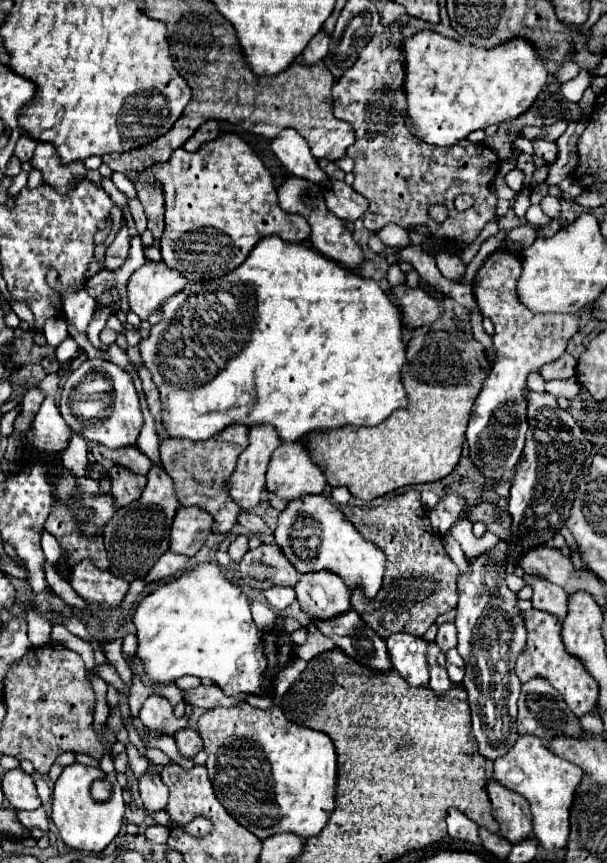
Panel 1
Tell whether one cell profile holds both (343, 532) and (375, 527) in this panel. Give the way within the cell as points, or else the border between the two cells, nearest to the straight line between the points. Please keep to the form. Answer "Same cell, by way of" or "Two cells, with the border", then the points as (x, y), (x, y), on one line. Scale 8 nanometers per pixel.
Two cells, with the border (341, 506), (345, 518), (359, 531), (362, 539), (375, 544), (377, 548), (384, 552), (386, 560), (382, 582)

